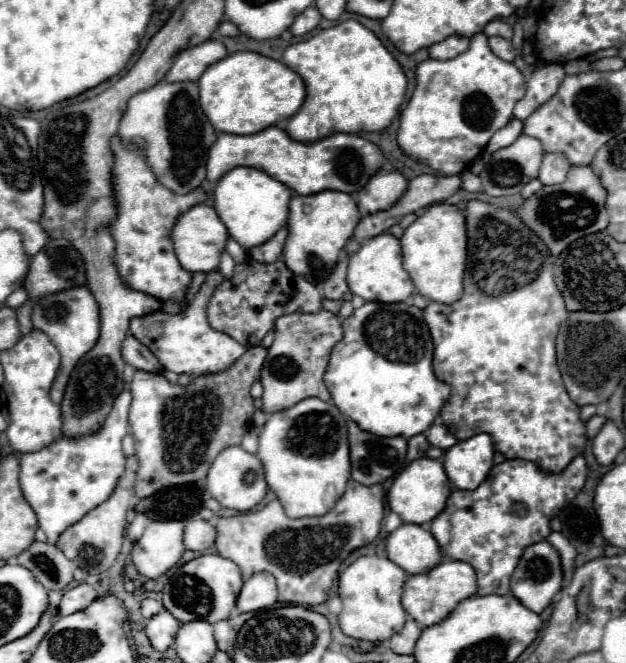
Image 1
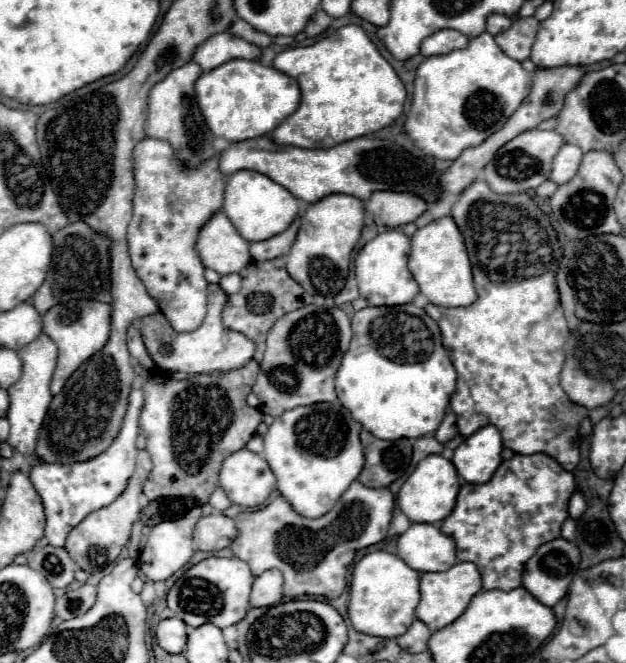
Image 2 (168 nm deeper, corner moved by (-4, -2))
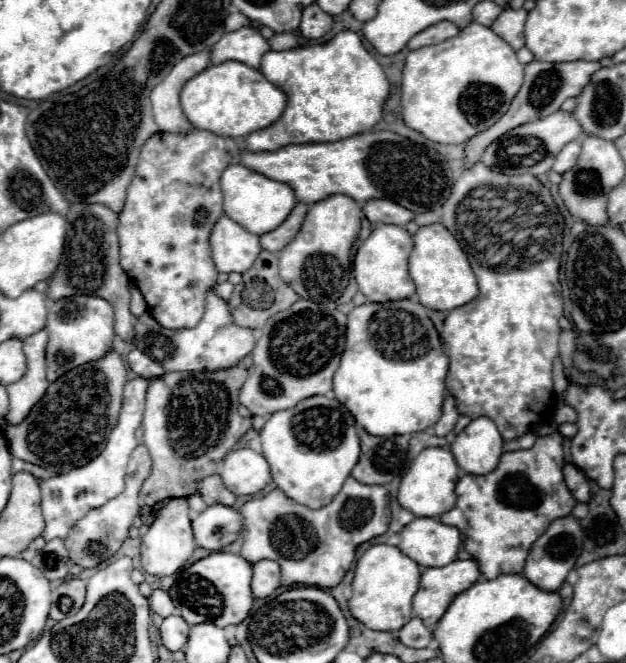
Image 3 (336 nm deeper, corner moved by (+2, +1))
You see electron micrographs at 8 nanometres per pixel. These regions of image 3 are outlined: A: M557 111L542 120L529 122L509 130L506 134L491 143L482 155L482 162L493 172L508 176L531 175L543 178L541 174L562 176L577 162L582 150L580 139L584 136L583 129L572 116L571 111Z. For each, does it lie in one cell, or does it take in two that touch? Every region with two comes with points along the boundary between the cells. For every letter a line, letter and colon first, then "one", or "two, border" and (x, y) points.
A: two, border (578, 140), (573, 139), (569, 141), (554, 156), (551, 167), (552, 171)

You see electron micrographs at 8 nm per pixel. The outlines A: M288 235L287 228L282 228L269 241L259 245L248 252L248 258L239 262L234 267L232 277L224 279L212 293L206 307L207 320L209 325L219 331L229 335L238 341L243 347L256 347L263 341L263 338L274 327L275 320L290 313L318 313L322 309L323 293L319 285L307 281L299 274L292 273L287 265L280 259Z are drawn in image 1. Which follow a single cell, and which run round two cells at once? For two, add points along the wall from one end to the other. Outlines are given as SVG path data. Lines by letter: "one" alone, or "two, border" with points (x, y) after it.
A: two, border (249, 256), (258, 262), (266, 263), (279, 259)

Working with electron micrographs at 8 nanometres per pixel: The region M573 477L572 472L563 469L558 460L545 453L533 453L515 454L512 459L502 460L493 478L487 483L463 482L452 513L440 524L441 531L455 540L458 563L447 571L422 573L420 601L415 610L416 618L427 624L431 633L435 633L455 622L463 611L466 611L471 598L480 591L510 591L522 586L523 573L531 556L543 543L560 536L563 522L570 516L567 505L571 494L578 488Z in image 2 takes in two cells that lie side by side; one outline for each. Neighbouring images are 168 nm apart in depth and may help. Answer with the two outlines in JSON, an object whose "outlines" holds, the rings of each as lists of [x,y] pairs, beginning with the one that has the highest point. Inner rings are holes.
{"outlines":[[[[533,453],[515,454],[512,459],[502,460],[487,483],[463,482],[452,513],[441,522],[440,527],[443,533],[455,540],[458,562],[471,562],[478,567],[482,590],[510,591],[522,586],[523,573],[531,556],[543,543],[560,536],[563,522],[570,516],[567,505],[571,494],[578,488],[573,477],[572,472],[563,469],[558,460],[545,453]]],[[[458,562],[442,572],[422,573],[420,578],[420,601],[415,610],[416,618],[429,627],[431,633],[451,625],[463,611],[466,611],[471,598],[482,591],[482,576],[478,567],[471,562]]]]}

